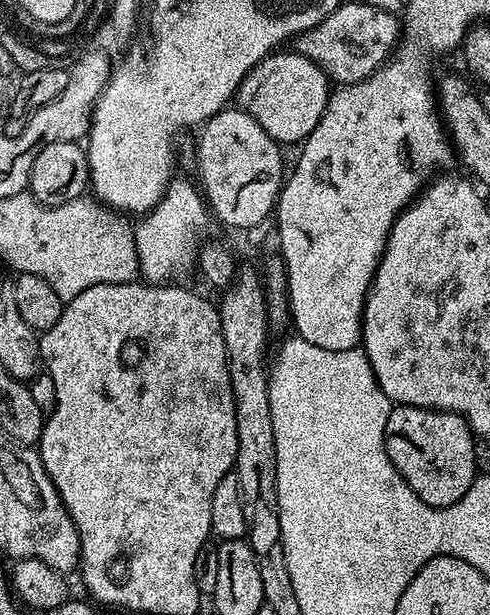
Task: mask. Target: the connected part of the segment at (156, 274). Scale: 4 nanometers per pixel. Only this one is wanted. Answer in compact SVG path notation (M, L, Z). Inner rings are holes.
M172 177L159 203L142 215L133 226L139 273L152 284L170 283L174 274L196 265L197 251L200 249L199 233L206 228L209 219L209 207L198 187L179 177Z

